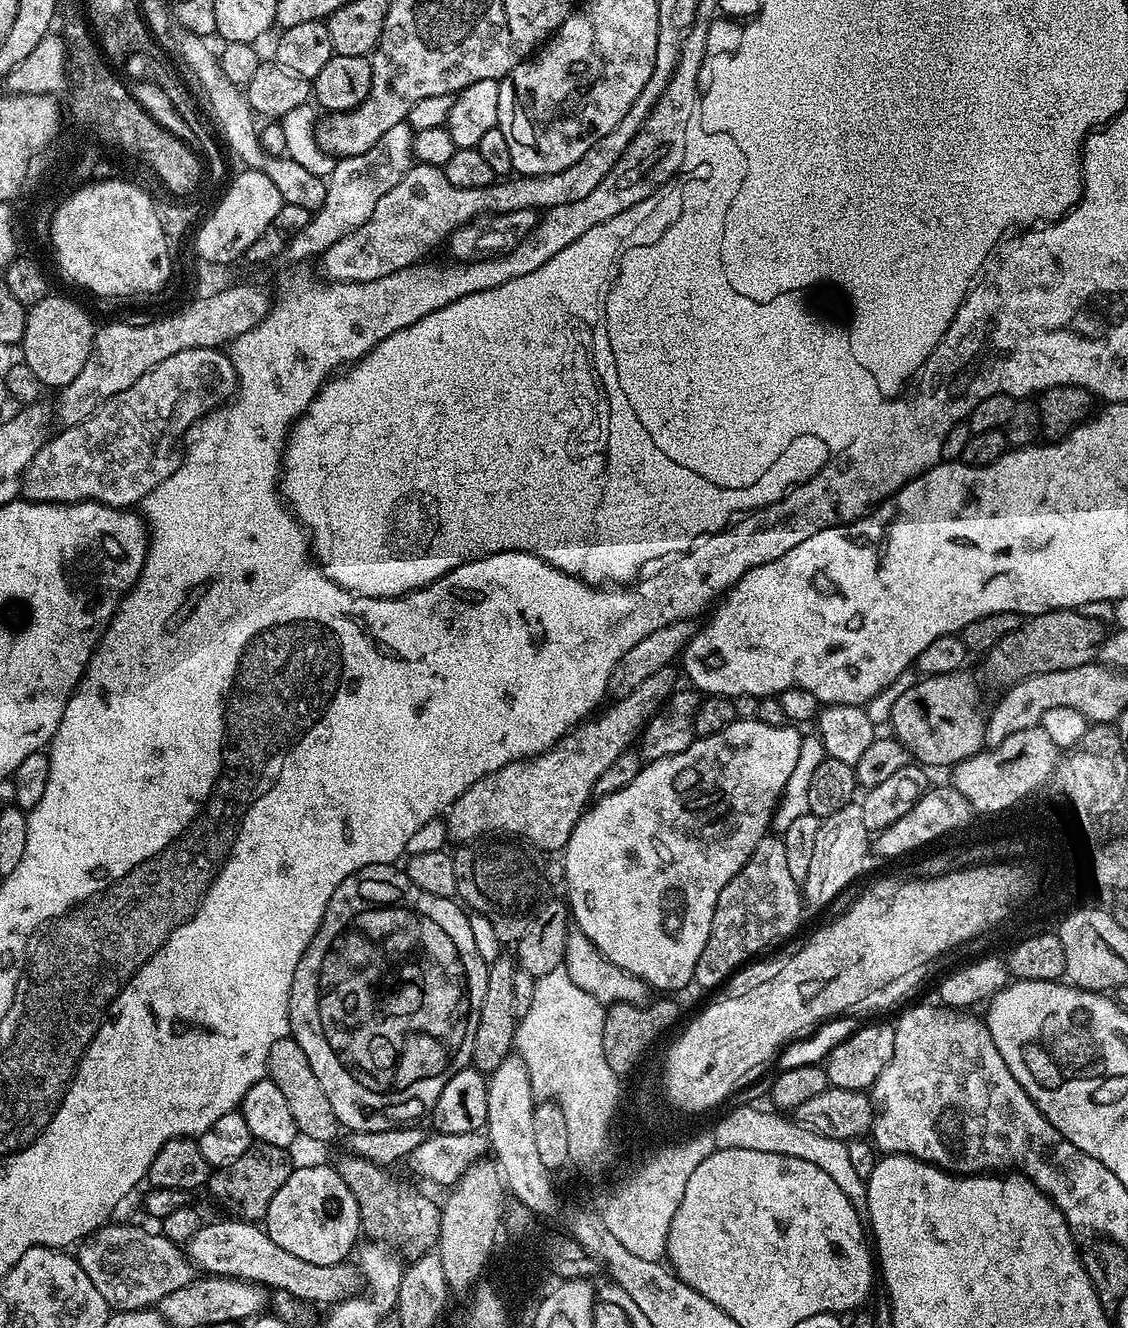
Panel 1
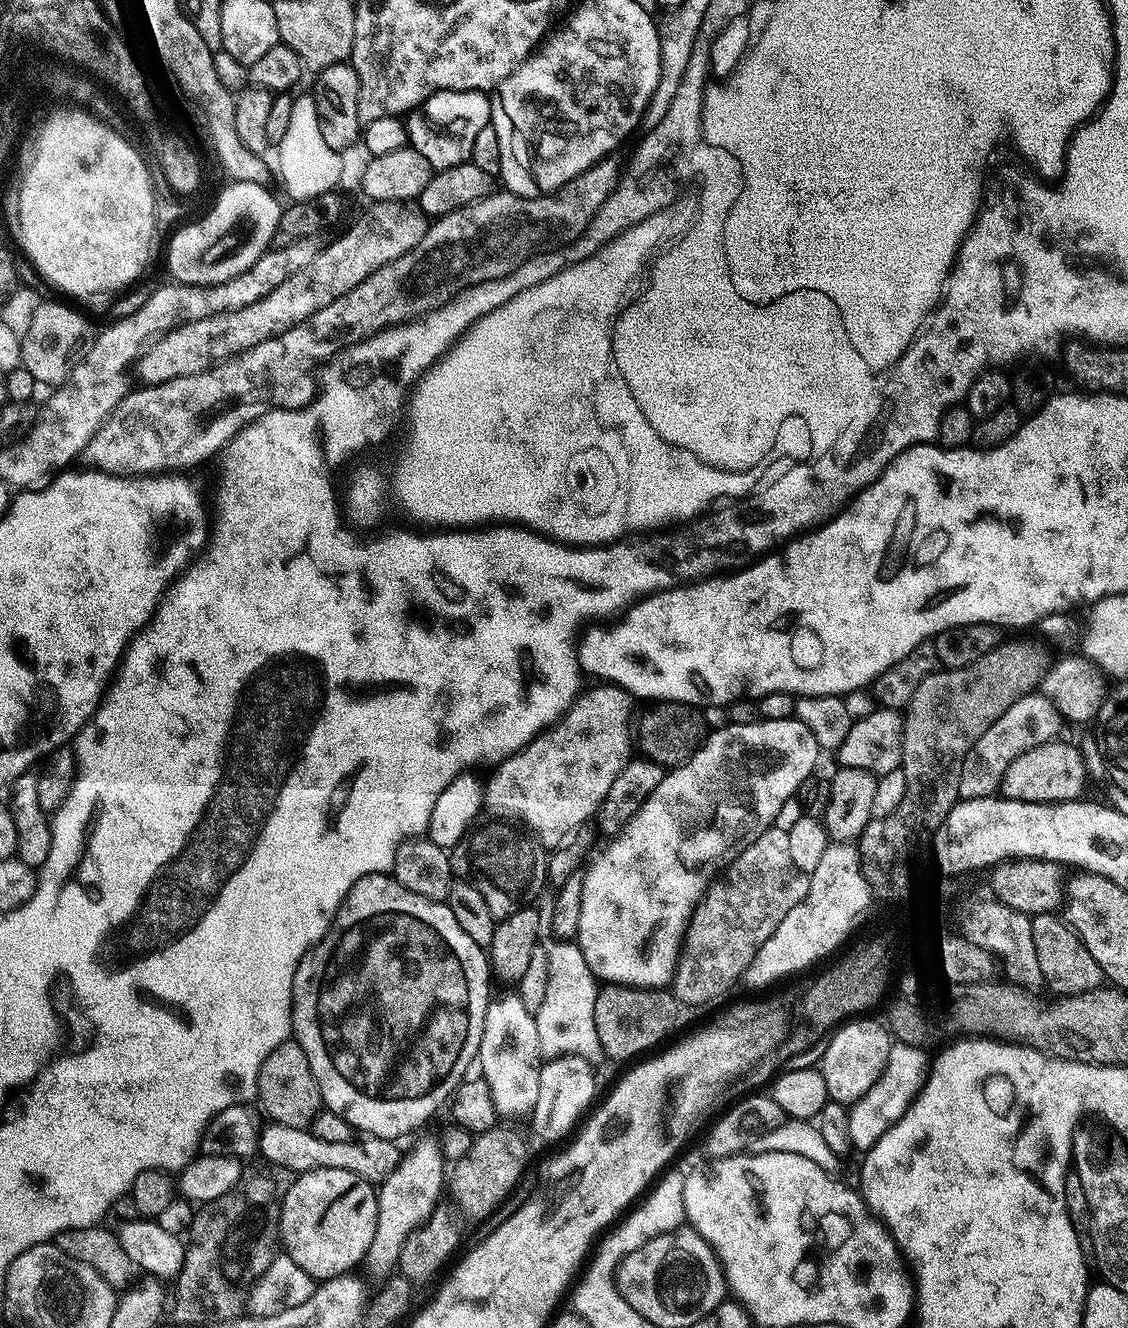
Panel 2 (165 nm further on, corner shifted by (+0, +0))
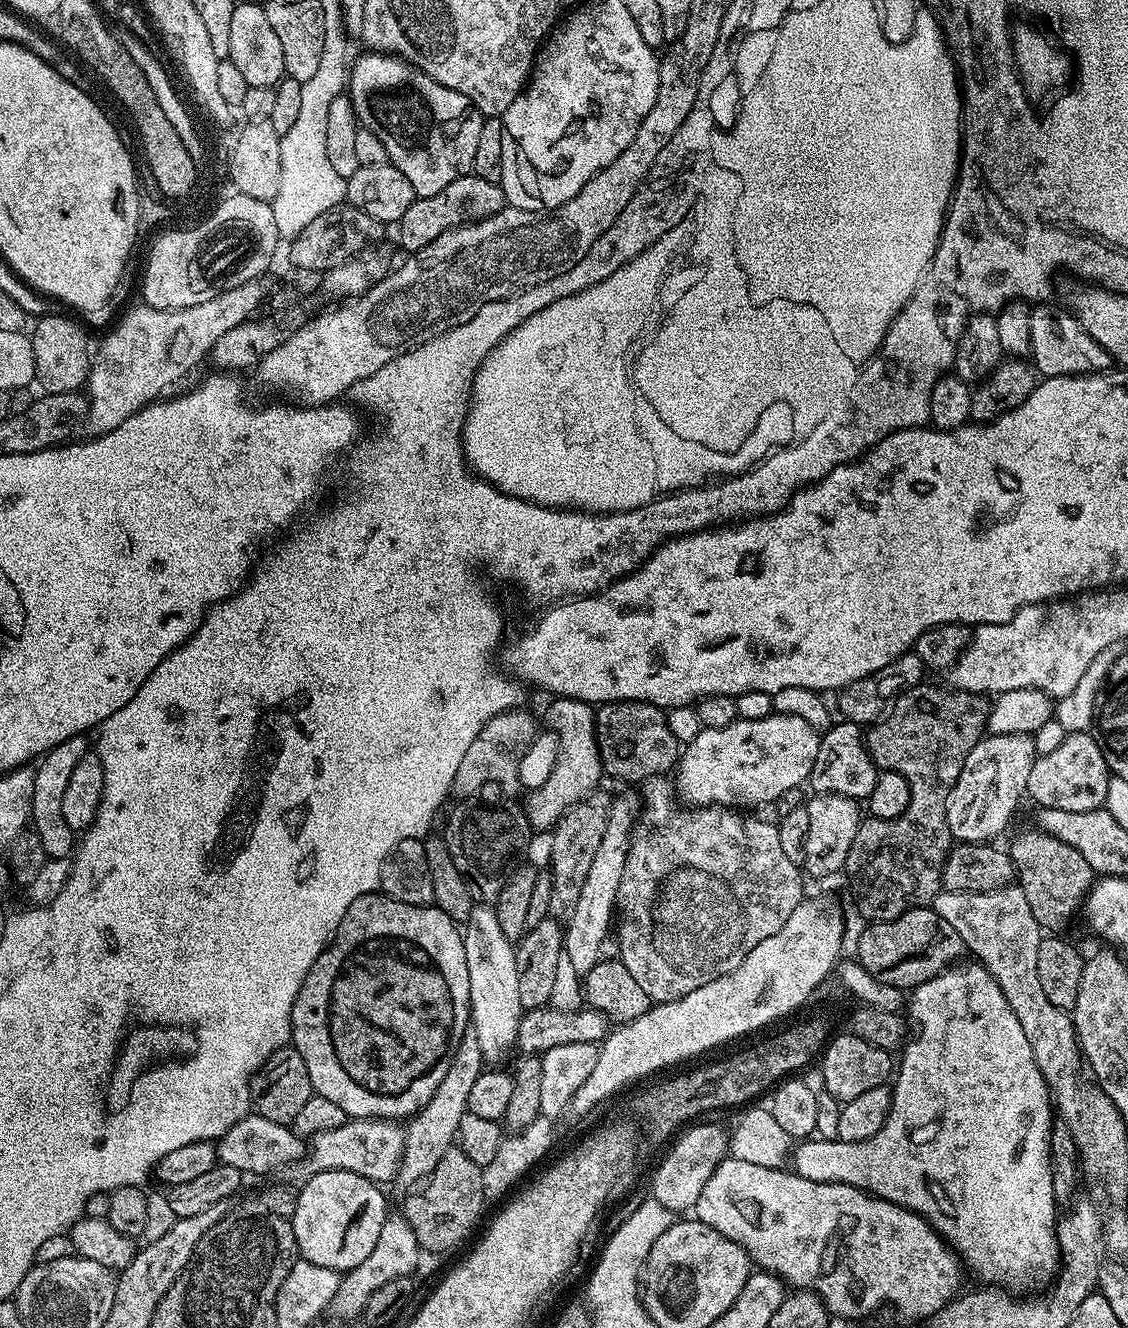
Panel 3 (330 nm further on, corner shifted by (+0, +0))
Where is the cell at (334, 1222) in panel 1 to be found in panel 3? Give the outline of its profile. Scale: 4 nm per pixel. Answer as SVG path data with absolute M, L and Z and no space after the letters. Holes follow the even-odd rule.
M319 1172L316 1176L307 1177L303 1184L304 1189L296 1192L296 1209L292 1219L297 1253L306 1262L314 1262L314 1266L326 1266L335 1272L347 1274L370 1255L370 1250L374 1250L378 1234L382 1234L382 1226L390 1215L388 1204L373 1181L353 1172Z

